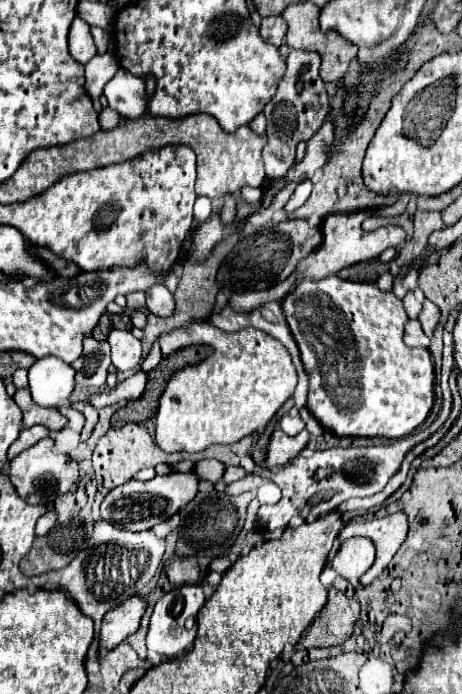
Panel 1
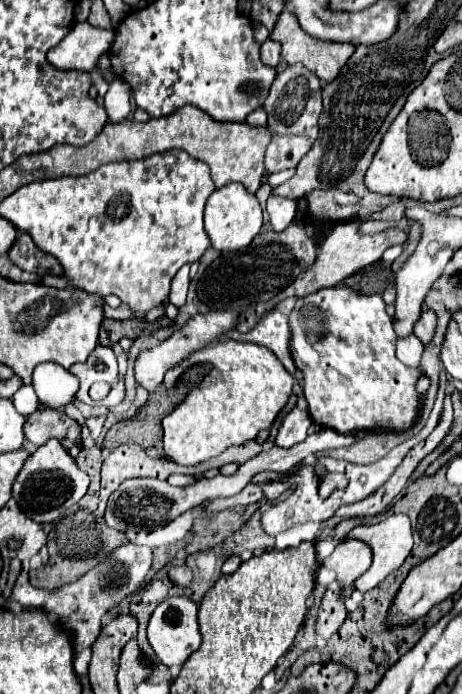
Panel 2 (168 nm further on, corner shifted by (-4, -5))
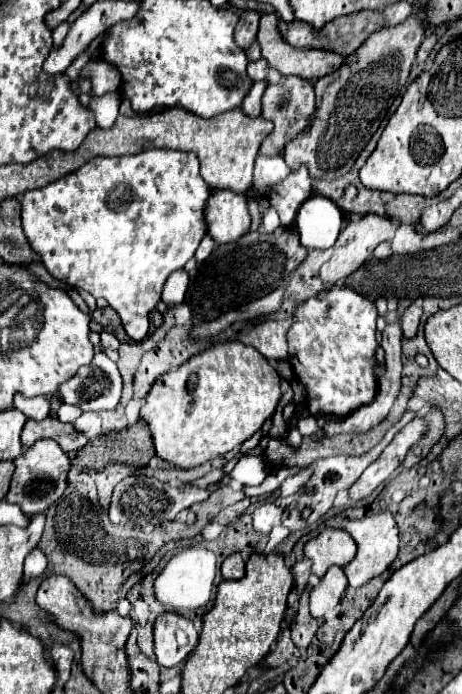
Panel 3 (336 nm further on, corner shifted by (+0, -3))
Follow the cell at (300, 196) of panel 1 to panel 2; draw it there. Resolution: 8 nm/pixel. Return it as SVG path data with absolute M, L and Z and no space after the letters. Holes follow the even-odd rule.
M273 195L267 199L267 213L269 213L269 221L271 221L273 231L279 233L281 229L285 229L295 219L297 203L293 203L287 197L275 197Z

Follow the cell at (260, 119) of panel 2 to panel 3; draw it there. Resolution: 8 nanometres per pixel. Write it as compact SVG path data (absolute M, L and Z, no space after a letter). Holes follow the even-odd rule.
M257 81L253 85L253 89L247 93L245 101L243 101L243 111L249 115L249 117L259 117L261 115L261 95L265 91L267 83L265 81Z

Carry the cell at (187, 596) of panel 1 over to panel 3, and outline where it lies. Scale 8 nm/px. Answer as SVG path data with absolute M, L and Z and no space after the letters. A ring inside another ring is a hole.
M159 613L153 627L155 655L161 667L175 667L195 649L199 633L191 619L179 613Z

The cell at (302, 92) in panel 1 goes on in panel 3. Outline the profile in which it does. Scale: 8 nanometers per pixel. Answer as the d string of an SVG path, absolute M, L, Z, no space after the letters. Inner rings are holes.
M281 77L281 81L277 85L267 85L265 93L263 93L263 119L269 119L275 129L273 133L261 143L261 153L275 157L281 155L287 141L291 137L297 137L297 133L303 133L309 127L311 121L311 113L315 109L315 93L313 93L313 85L309 81L305 81L303 77Z

